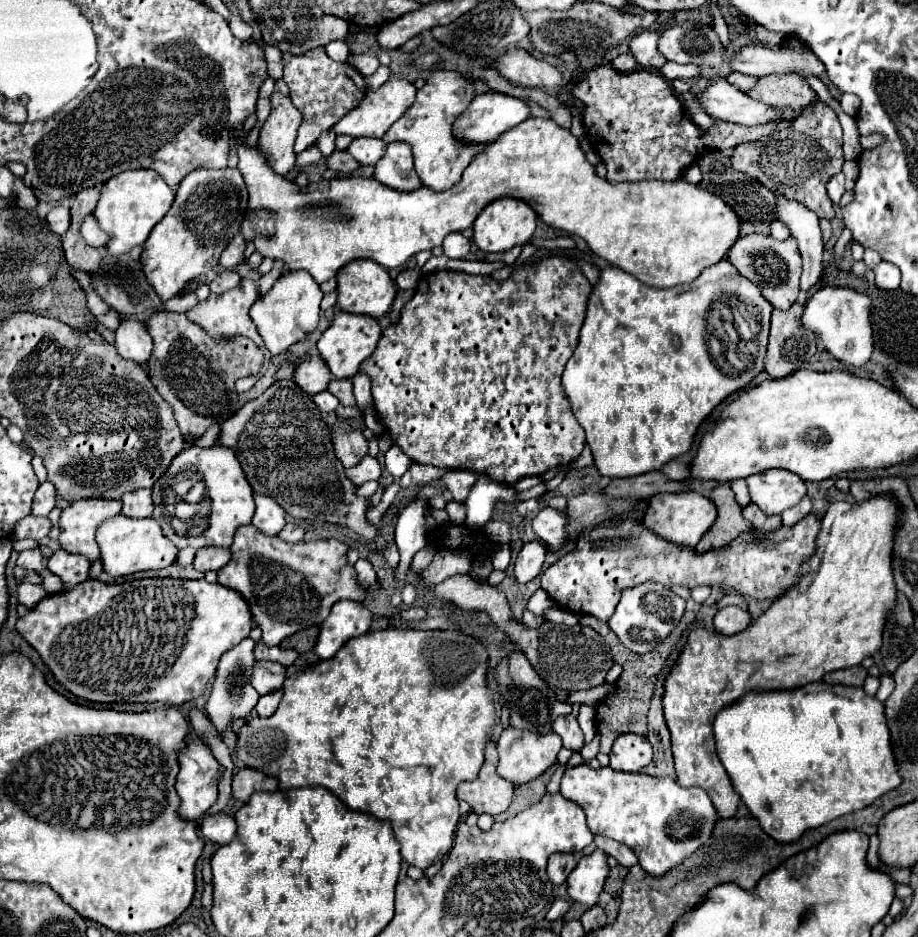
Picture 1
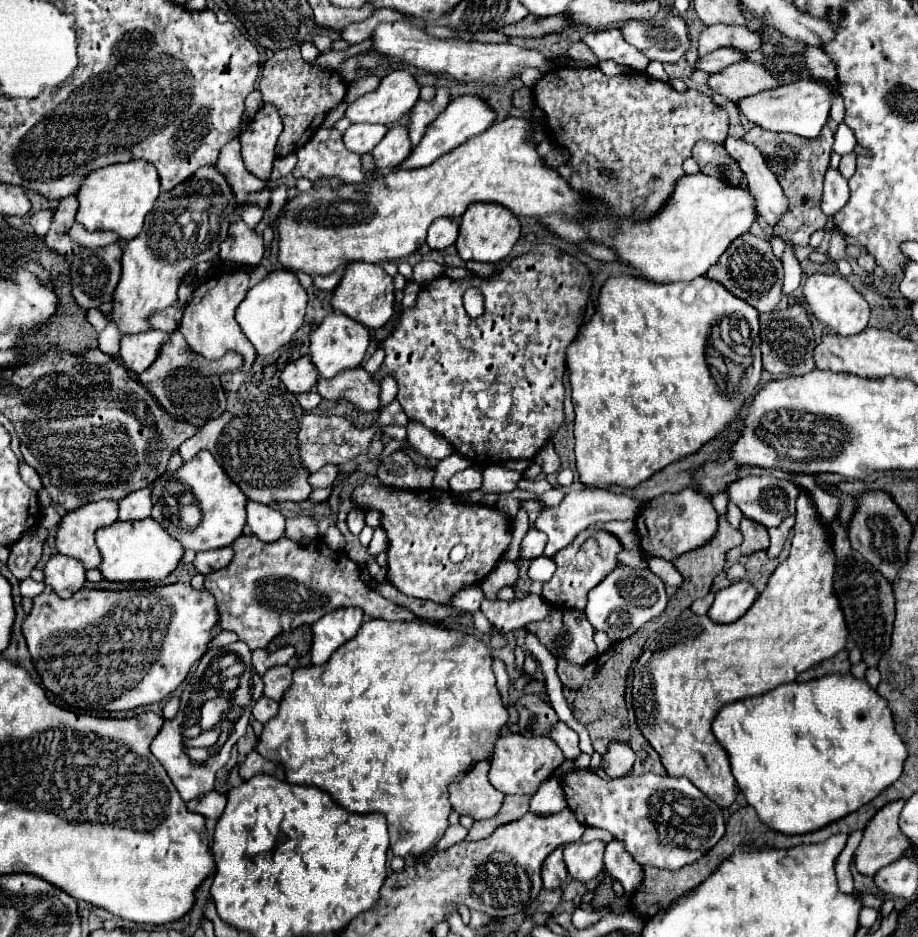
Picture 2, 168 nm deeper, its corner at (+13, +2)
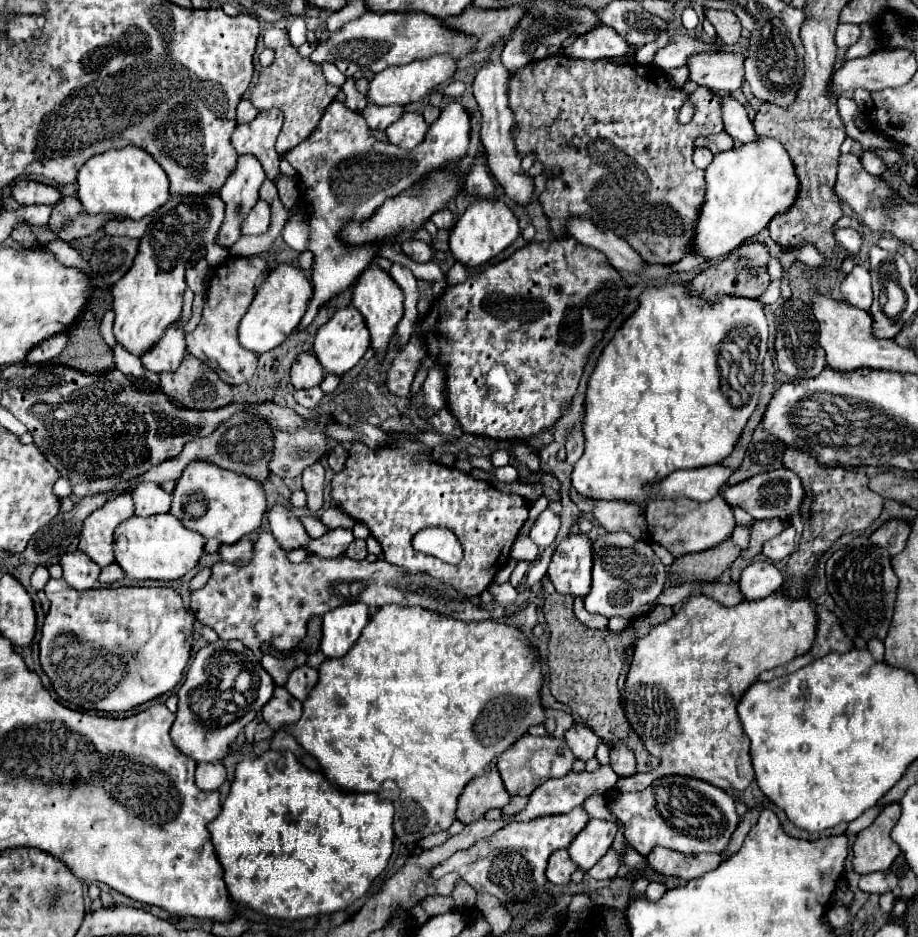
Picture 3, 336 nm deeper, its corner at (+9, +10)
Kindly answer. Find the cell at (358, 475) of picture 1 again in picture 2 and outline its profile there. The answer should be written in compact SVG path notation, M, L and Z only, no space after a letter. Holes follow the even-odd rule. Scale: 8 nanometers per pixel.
M328 464L328 466L324 466L322 470L310 474L310 486L312 486L312 488L330 488L330 484L332 484L334 478L336 478L336 474L338 474L338 468Z

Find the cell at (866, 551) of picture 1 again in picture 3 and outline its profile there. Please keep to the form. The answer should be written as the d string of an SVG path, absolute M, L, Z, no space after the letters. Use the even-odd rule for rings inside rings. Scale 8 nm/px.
M782 588L758 602L740 602L730 608L702 594L694 594L670 620L654 626L648 636L634 644L634 658L626 678L624 710L648 752L660 760L660 768L646 776L650 782L658 776L680 774L710 782L722 790L746 790L750 786L754 772L748 756L750 744L746 734L742 734L736 714L738 700L764 670L788 664L810 652L818 632L816 608L818 602L814 598L790 598Z

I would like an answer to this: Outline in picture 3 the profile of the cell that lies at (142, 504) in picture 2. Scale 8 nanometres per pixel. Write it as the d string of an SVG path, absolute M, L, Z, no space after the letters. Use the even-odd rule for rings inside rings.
M142 482L132 490L134 498L134 514L136 516L154 516L170 510L170 494L164 492L154 482Z

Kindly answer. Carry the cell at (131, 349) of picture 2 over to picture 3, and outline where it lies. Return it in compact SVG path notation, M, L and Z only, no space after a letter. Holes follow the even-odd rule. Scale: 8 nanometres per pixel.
M188 288L184 294L184 308L180 318L166 328L164 336L150 350L146 350L146 354L140 356L142 366L146 370L160 374L160 372L170 372L178 368L178 362L186 354L184 326L190 322L190 316L192 316L192 298L194 298L194 292Z

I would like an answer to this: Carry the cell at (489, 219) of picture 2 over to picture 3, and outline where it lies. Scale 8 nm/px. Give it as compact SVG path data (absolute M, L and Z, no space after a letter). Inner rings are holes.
M476 200L462 218L456 222L450 234L450 250L454 258L466 266L480 266L508 248L520 236L520 224L514 212L502 200Z

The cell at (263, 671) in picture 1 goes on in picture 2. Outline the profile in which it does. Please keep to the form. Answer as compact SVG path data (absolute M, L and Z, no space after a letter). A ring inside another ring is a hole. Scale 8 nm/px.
M290 666L270 668L270 670L262 676L262 682L264 682L264 686L266 686L266 698L280 700L282 694L288 690L290 682L292 682L292 674L294 674L294 670L292 670Z

